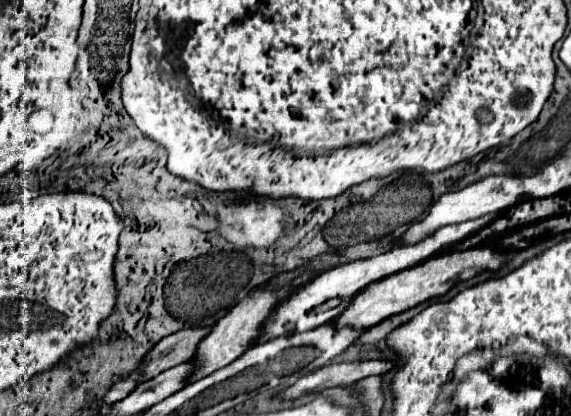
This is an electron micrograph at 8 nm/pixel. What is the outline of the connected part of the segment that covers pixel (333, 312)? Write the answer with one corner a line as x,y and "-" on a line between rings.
496,213
478,217
478,219
470,219
466,223
454,223
450,227
440,227
438,231
434,231
432,235
428,235
426,239
422,239
420,243
414,245
406,245
406,247
396,247
384,255
372,257
372,259
360,259
360,261
352,261
352,263
342,263
330,271
324,271
322,275
318,275
318,279
314,279
314,283
310,283
310,287
304,287
302,291
298,291
298,295
294,295
294,299
290,299
290,303
286,303
286,307
278,307
278,315
274,315
274,323
270,323
270,335
262,335
262,339
258,339
258,343
278,337
278,335
286,335
286,323
292,325
290,333
298,333
298,331
310,331
310,327
318,327
326,321
336,319
350,303
352,299
364,291
370,283
376,283
380,279
386,279
394,273
400,273
404,269
410,269
422,261
426,261
428,257
454,247
456,243
460,243
462,239
470,237
472,233
478,233
482,227
486,227
492,219
496,217

